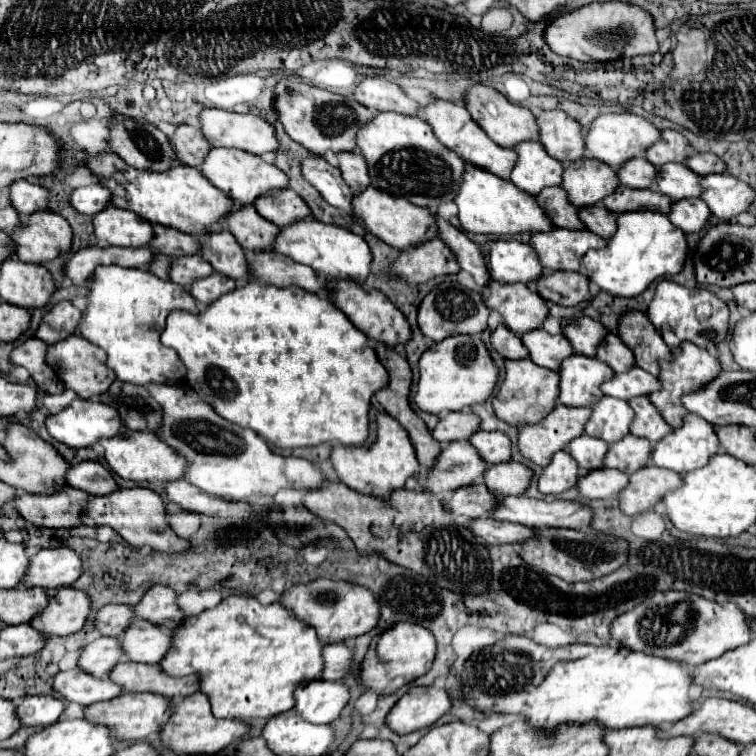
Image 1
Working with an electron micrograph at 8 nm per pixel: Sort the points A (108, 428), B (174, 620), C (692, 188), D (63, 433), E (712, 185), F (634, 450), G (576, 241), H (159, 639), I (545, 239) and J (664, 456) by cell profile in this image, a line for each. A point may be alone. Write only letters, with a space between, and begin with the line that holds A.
A D
B
C
E
F
G I
H
J

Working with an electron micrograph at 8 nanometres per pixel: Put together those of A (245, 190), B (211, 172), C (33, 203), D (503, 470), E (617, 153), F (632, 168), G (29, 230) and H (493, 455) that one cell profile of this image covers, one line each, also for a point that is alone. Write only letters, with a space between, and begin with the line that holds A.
A B
C
D
E
F
G
H

